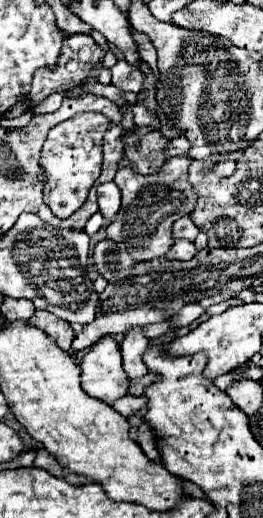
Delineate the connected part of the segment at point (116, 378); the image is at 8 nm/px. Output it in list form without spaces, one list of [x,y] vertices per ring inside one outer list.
[[[113,336],[101,338],[87,350],[79,366],[81,366],[81,386],[89,396],[103,400],[105,404],[113,404],[117,398],[127,394],[129,380],[125,378],[121,366],[117,338]]]

